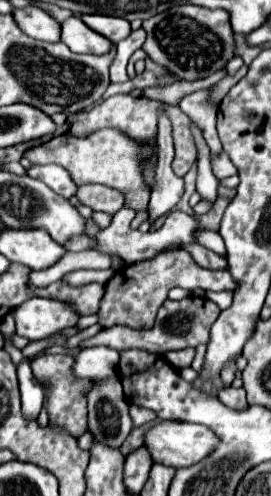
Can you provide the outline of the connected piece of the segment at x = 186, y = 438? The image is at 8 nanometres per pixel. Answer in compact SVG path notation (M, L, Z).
M162 422L144 436L152 460L172 468L198 464L216 450L218 442L220 438L210 428L188 422Z

